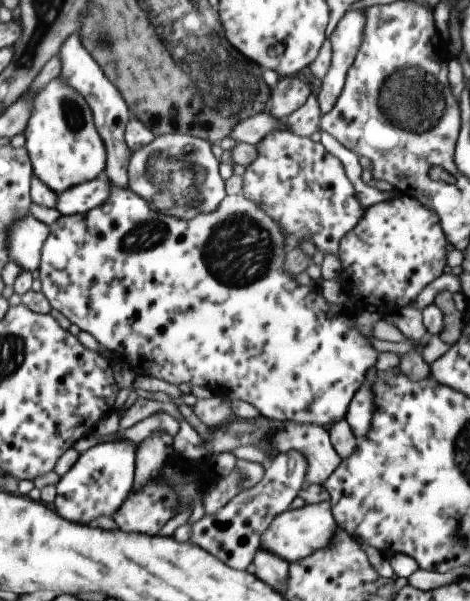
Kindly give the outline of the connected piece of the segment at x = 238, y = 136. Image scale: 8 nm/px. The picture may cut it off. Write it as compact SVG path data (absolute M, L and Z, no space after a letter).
M259 113L247 120L242 120L235 125L228 136L237 143L247 143L256 145L273 131L282 131L287 129L283 120L277 121L269 113Z

